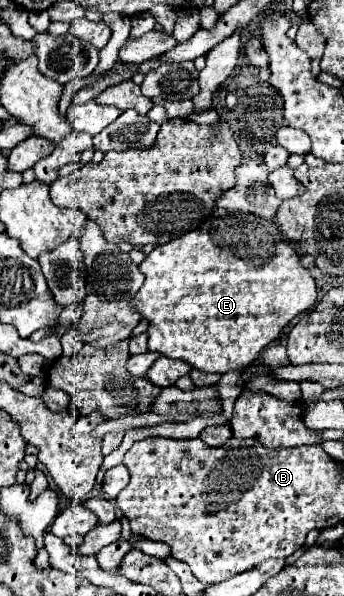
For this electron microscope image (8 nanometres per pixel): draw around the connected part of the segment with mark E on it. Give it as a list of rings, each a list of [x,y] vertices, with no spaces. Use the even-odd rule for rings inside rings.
[[[202,226],[164,246],[156,246],[140,264],[140,270],[146,282],[134,296],[132,306],[150,320],[148,350],[184,360],[202,372],[224,374],[228,370],[244,370],[282,334],[290,320],[306,312],[318,296],[310,270],[300,264],[300,256],[284,236],[272,236],[272,256],[268,256],[268,262],[256,265],[230,252],[230,244],[216,244],[208,228]]]

